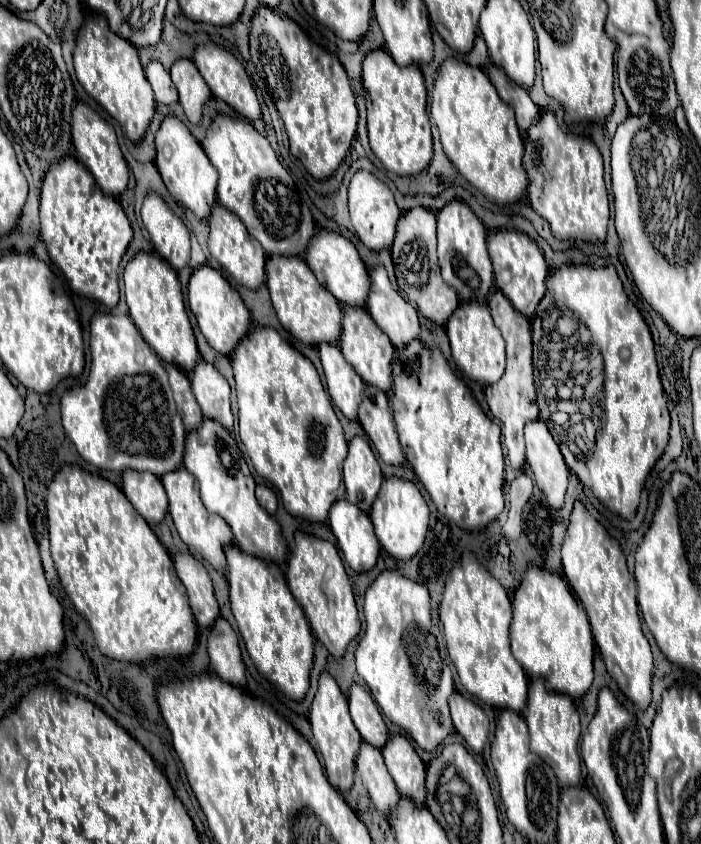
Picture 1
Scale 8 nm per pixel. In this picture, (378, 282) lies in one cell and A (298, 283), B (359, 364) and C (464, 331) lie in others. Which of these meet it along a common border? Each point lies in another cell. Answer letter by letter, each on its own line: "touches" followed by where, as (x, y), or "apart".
A: apart
B: touches (379, 327)
C: apart

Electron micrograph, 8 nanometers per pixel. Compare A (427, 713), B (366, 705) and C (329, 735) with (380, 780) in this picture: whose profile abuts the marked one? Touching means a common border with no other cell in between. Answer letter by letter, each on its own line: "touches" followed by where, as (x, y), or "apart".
A: apart
B: touches (371, 744)
C: touches (356, 756)

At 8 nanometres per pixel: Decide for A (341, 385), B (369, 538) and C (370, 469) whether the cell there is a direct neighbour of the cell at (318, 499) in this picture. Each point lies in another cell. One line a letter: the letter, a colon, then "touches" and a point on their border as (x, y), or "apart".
A: touches (330, 398)
B: touches (331, 505)
C: touches (342, 469)

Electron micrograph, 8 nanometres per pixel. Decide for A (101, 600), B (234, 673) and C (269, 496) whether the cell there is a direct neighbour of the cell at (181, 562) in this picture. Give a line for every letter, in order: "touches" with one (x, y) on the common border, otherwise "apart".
A: touches (185, 592)
B: touches (213, 623)
C: apart

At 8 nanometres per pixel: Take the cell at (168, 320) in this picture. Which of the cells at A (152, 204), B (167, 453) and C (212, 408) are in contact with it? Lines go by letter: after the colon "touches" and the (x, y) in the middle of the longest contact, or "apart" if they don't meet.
A: touches (166, 261)
B: touches (144, 338)
C: touches (194, 366)

